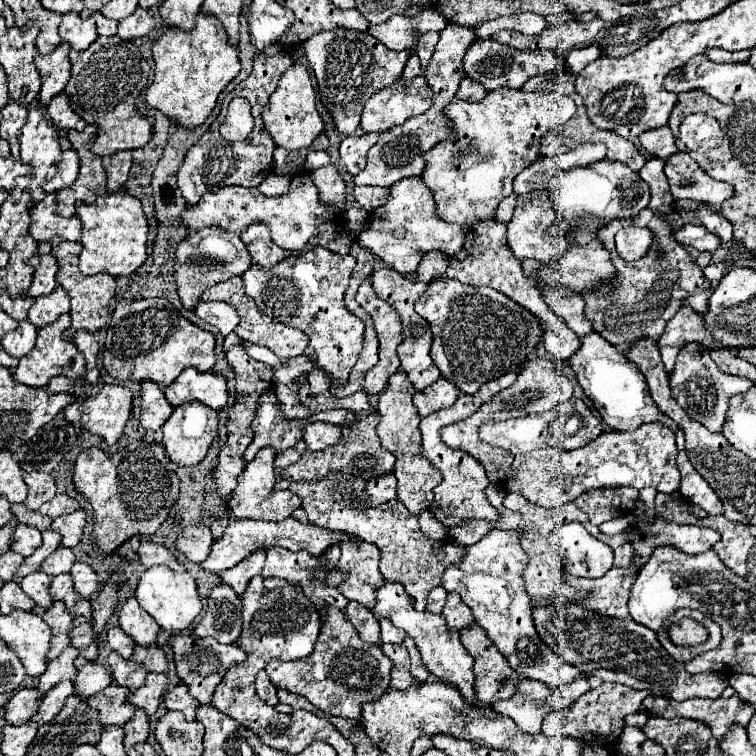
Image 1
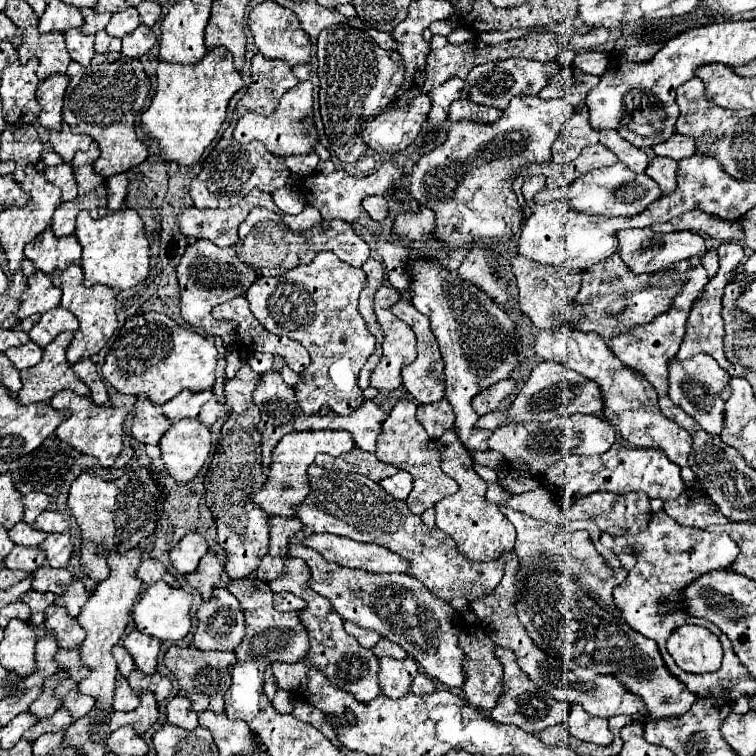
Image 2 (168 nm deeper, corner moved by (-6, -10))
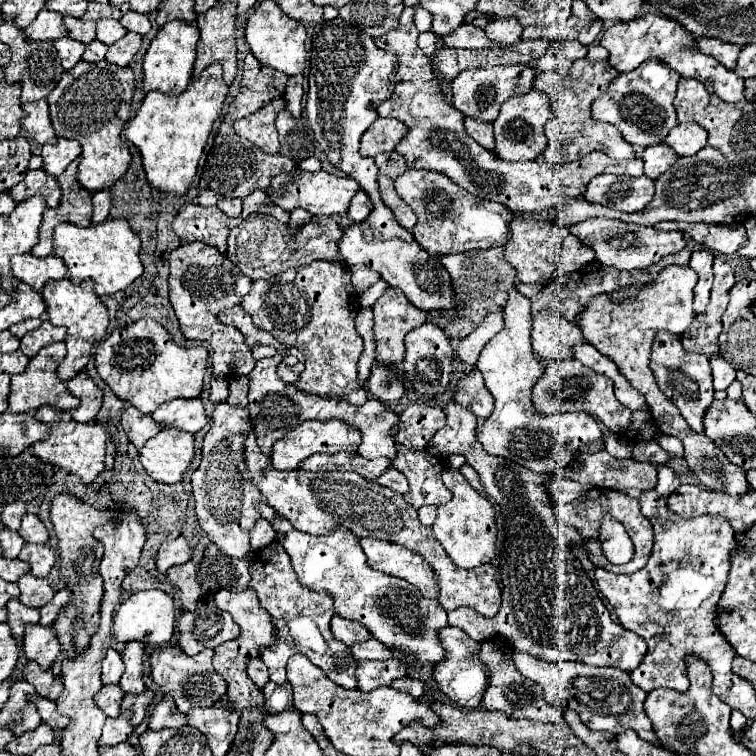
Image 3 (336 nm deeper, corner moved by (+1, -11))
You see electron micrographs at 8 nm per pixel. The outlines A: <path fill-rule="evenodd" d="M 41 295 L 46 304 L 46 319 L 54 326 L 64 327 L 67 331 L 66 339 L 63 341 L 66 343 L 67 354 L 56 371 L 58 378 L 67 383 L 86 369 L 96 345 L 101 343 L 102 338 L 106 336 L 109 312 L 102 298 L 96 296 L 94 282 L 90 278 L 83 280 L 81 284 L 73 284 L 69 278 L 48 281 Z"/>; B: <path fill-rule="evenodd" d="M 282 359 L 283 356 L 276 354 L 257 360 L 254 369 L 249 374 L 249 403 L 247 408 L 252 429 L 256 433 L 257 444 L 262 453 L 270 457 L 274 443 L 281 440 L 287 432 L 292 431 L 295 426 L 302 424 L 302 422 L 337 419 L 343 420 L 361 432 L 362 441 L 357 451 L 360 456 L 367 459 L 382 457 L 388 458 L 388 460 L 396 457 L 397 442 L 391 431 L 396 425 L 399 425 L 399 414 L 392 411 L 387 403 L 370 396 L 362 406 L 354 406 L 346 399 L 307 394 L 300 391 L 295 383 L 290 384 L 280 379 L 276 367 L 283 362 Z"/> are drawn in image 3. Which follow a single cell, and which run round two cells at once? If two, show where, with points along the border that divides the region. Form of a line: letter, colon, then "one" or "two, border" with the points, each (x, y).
A: one
B: one

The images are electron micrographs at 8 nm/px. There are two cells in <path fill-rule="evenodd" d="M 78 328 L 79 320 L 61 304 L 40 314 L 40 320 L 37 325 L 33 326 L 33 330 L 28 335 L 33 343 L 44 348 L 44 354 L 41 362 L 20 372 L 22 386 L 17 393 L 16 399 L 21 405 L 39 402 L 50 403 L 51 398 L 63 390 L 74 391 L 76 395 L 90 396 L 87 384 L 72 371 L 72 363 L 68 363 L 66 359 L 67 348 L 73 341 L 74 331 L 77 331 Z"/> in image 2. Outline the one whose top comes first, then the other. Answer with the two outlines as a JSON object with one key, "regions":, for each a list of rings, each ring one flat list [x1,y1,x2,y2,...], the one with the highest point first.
{"regions":[[[60,304,58,307,40,314,40,320,37,325,33,326,33,330,28,335,33,343,44,348,51,341,54,341,55,337,62,331,74,332,78,328,79,320,71,314,71,311]],[[62,331,62,333,59,333,55,337,54,341,51,341,51,343,44,347,41,362,20,372,22,386,17,393,16,399,21,405,30,405,39,402,50,403,51,398,63,390,74,391,76,395,90,396,87,384,72,371,72,363,68,363,66,359,67,348,69,348,69,344,73,341,73,338,74,332]]]}

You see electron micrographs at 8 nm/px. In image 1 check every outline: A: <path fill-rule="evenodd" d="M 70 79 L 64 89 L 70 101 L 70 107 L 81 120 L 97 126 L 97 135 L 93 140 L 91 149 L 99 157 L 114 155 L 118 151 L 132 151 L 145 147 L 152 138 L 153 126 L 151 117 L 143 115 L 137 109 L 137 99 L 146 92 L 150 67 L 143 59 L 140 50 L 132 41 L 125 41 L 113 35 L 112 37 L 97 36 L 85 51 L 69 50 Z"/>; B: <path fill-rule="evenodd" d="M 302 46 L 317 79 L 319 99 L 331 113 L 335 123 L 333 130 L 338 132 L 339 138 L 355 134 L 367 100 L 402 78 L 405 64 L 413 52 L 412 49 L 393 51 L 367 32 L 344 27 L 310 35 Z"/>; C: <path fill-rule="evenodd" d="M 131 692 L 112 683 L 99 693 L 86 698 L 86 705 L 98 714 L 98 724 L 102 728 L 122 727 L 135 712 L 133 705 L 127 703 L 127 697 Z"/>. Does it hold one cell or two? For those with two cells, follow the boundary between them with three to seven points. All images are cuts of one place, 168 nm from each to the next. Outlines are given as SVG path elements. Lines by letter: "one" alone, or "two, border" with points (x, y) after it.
A: one
B: one
C: one

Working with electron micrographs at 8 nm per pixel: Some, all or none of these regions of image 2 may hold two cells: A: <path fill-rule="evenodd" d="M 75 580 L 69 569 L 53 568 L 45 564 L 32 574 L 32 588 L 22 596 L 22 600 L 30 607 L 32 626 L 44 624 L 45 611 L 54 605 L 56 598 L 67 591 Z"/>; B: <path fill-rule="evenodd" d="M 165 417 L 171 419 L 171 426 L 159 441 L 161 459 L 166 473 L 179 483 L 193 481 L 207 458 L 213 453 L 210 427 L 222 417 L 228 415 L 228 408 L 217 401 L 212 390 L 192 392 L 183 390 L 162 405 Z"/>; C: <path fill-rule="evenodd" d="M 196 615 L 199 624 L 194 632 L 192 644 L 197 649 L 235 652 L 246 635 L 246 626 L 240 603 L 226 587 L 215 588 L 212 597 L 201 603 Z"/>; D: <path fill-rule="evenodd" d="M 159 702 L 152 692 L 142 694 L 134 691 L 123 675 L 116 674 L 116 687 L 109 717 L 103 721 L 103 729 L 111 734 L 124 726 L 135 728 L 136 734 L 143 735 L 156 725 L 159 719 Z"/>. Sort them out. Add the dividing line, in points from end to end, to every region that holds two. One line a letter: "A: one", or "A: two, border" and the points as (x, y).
A: two, border (31, 588), (49, 591), (57, 596)
B: two, border (172, 422), (181, 418), (193, 417), (209, 427)
C: one
D: two, border (141, 694), (138, 705), (133, 710), (111, 710)

